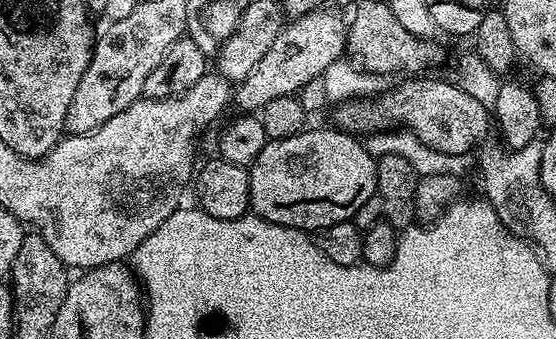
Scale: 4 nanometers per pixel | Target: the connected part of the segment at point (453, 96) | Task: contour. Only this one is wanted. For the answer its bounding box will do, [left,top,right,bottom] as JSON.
[335,78,490,157]

